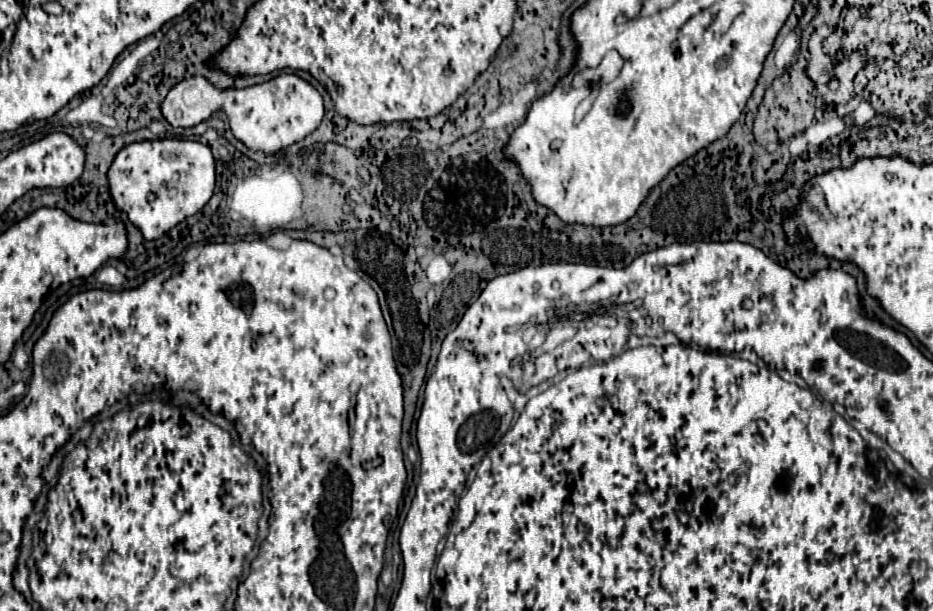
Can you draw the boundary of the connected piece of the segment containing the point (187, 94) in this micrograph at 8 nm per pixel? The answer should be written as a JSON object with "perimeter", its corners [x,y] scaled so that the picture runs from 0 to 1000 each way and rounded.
{"perimeter":[[[315,119],[292,126],[289,133],[262,146],[236,146],[221,126],[199,126],[189,136],[174,169],[174,188],[184,208],[208,208],[225,195],[232,182],[240,182],[247,211],[270,247],[296,250],[332,221],[347,191],[347,162],[337,139]]]}

